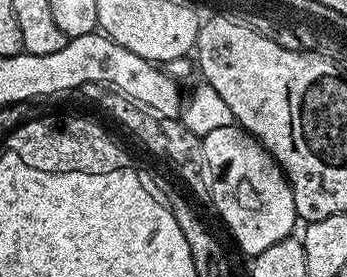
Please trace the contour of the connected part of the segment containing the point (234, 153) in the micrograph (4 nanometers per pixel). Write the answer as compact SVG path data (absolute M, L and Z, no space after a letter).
M234 123L211 131L211 135L201 138L201 146L209 168L211 202L243 252L255 258L267 247L294 236L293 228L299 225L299 218L293 189L277 160L256 137Z

